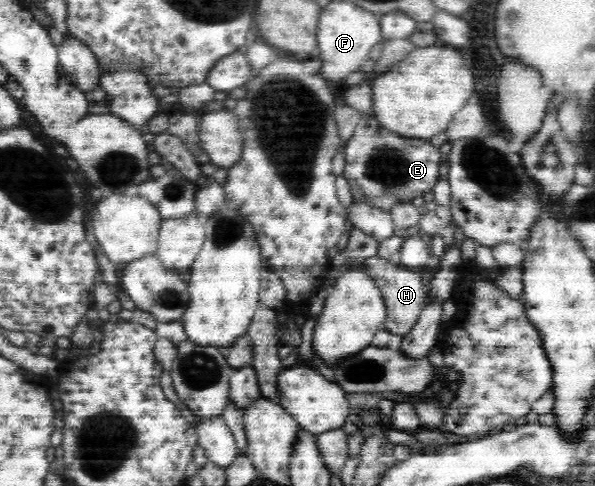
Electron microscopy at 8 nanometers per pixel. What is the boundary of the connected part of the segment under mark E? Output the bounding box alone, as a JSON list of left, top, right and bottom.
[343,113,441,211]

